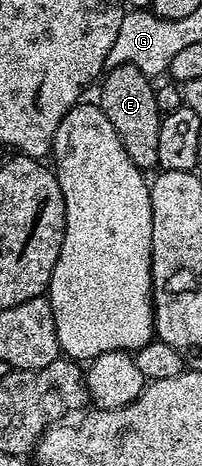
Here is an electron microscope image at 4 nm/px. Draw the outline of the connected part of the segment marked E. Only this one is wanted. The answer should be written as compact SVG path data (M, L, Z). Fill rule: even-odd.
M122 65L109 68L101 83L100 106L108 117L108 121L112 121L112 129L116 129L116 133L120 137L120 145L124 145L124 153L128 153L128 157L132 157L132 161L137 167L157 168L163 114L156 107L156 87L151 76L140 73L140 69L136 69L132 65Z

